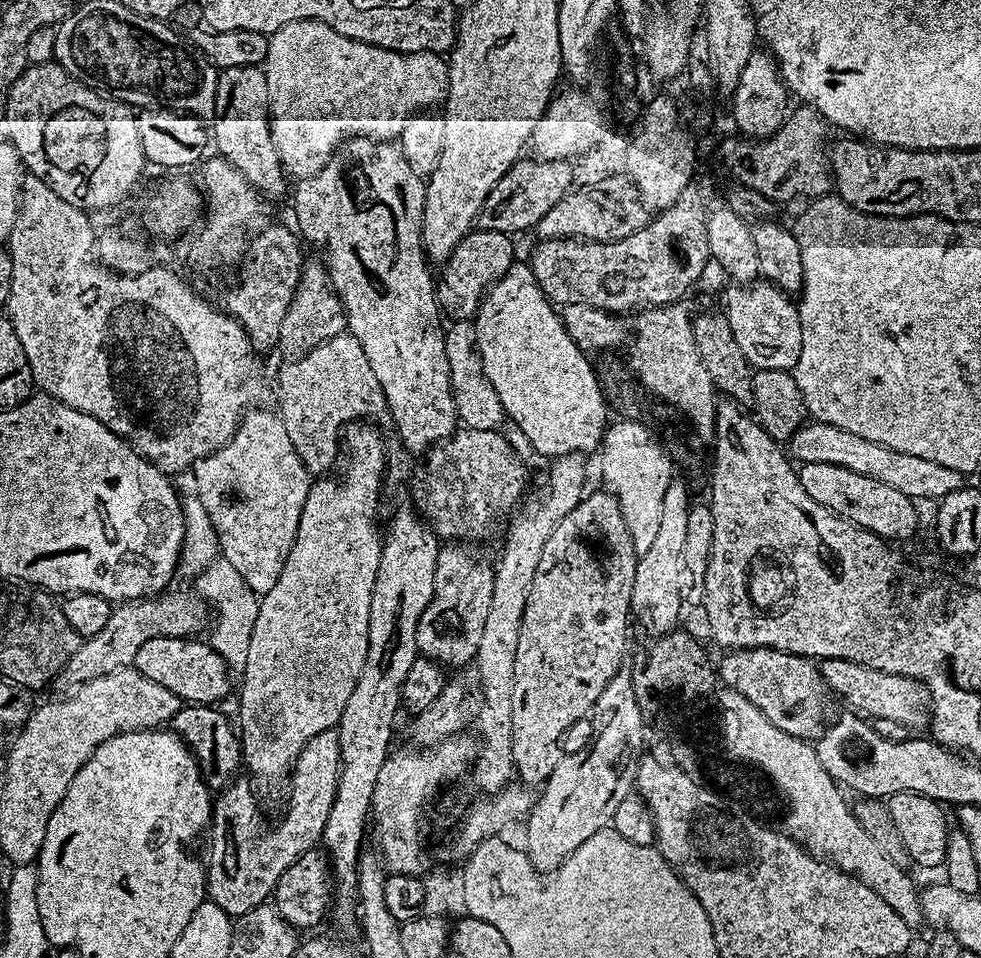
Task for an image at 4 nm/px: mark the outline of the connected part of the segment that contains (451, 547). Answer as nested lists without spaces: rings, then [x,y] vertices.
[[[448,542],[441,547],[434,574],[434,594],[418,622],[416,635],[419,655],[449,669],[456,668],[452,670],[463,669],[460,668],[463,664],[471,665],[475,661],[478,642],[482,638],[482,626],[486,626],[486,613],[490,611],[490,594],[494,594],[493,565],[487,564],[474,549],[467,548],[464,544],[467,543]]]

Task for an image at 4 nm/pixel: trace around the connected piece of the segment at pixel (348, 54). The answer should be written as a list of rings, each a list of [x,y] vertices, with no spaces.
[[[295,20],[282,26],[277,32],[271,33],[268,41],[268,57],[264,59],[262,67],[268,73],[272,136],[280,149],[280,161],[284,164],[284,171],[292,178],[314,175],[320,169],[321,164],[325,164],[332,157],[333,152],[344,143],[346,138],[367,136],[369,140],[377,142],[395,141],[408,116],[436,106],[432,104],[438,103],[437,105],[439,105],[448,94],[448,66],[443,55],[434,52],[395,52],[389,48],[379,48],[373,44],[346,38],[342,34],[338,34],[338,30],[326,26],[320,20]]]

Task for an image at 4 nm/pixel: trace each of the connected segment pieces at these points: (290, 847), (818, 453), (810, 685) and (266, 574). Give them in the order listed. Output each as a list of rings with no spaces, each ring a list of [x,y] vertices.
[[[327,728],[314,734],[298,754],[290,777],[292,793],[288,796],[288,813],[273,828],[267,828],[260,821],[260,808],[251,786],[241,778],[233,779],[212,805],[212,849],[206,859],[207,899],[222,906],[224,913],[233,918],[265,903],[286,869],[302,853],[313,851],[314,846],[321,843],[326,818],[330,818],[330,806],[334,806],[339,773],[338,731]]]
[[[805,423],[796,429],[790,447],[793,461],[800,464],[830,462],[830,466],[842,466],[846,470],[854,470],[854,474],[866,474],[866,478],[878,478],[878,482],[886,482],[886,486],[902,490],[902,494],[909,496],[913,502],[932,499],[935,501],[937,498],[950,495],[951,492],[957,492],[962,487],[962,474],[950,470],[948,466],[938,466],[936,462],[918,458],[916,454],[906,454],[890,446],[870,442],[858,434],[850,434],[850,430],[842,430],[833,424]]]
[[[772,647],[733,649],[723,656],[716,669],[727,689],[742,694],[766,714],[768,721],[785,730],[786,734],[809,742],[819,738],[826,722],[828,691],[819,667],[809,657]]]
[[[256,406],[247,409],[230,442],[218,451],[197,460],[192,467],[195,495],[198,496],[210,516],[216,537],[219,540],[221,557],[230,562],[234,570],[258,596],[269,592],[278,580],[278,574],[285,566],[297,536],[298,522],[301,520],[302,506],[312,485],[308,468],[298,457],[293,443],[277,411],[260,410]]]

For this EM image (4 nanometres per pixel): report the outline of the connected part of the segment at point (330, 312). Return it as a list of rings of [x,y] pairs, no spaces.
[[[320,262],[305,263],[304,269],[300,271],[300,281],[294,298],[286,310],[286,318],[282,318],[278,348],[285,352],[285,357],[299,358],[322,346],[322,342],[345,335],[347,326],[348,319],[340,297],[328,282],[328,269]]]

